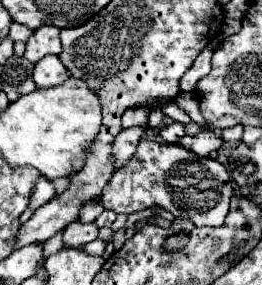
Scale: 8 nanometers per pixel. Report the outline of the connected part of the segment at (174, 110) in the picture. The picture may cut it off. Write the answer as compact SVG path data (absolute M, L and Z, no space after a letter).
M169 103L169 105L163 109L163 115L171 117L173 121L179 121L179 123L183 123L183 125L191 123L191 117L189 117L177 103Z

